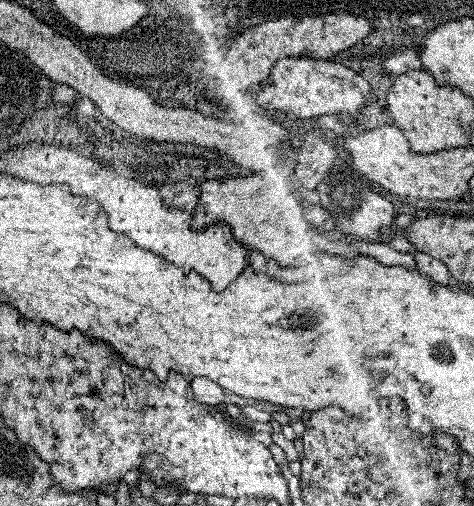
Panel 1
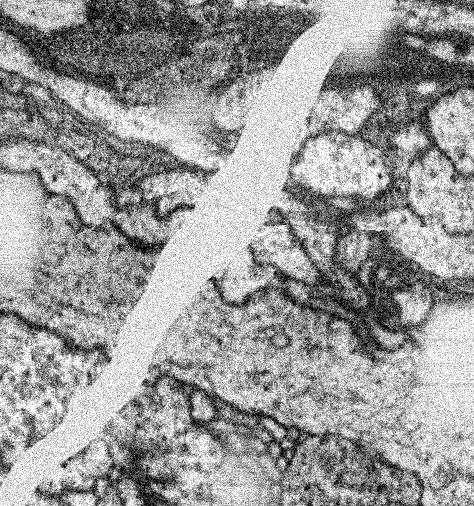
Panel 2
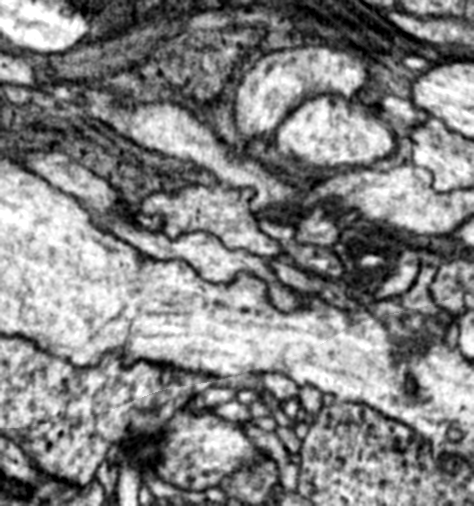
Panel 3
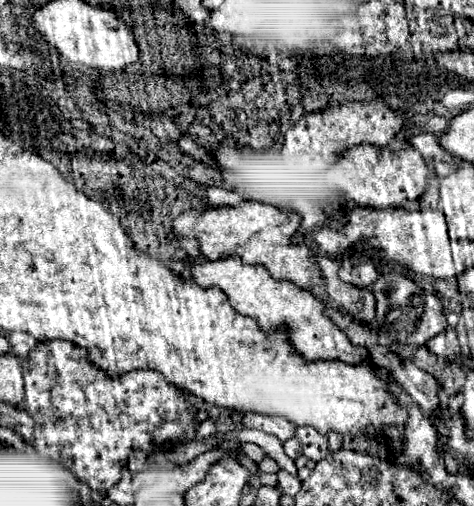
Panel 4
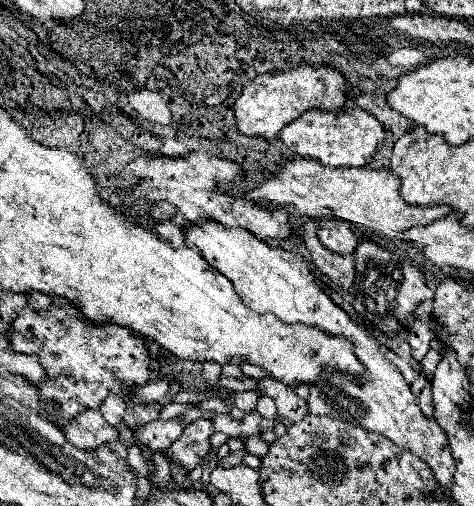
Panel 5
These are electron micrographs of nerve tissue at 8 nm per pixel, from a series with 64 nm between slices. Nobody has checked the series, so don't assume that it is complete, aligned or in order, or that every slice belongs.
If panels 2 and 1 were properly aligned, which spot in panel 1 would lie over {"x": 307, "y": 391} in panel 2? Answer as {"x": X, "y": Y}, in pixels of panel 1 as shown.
{"x": 300, "y": 369}

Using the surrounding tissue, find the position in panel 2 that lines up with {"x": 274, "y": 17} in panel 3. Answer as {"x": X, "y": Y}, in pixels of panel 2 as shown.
{"x": 242, "y": 45}

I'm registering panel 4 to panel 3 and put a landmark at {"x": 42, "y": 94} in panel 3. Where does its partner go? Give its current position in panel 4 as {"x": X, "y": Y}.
{"x": 100, "y": 112}

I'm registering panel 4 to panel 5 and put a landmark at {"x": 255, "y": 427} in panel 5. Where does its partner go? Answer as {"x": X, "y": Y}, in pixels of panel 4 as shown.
{"x": 282, "y": 466}

